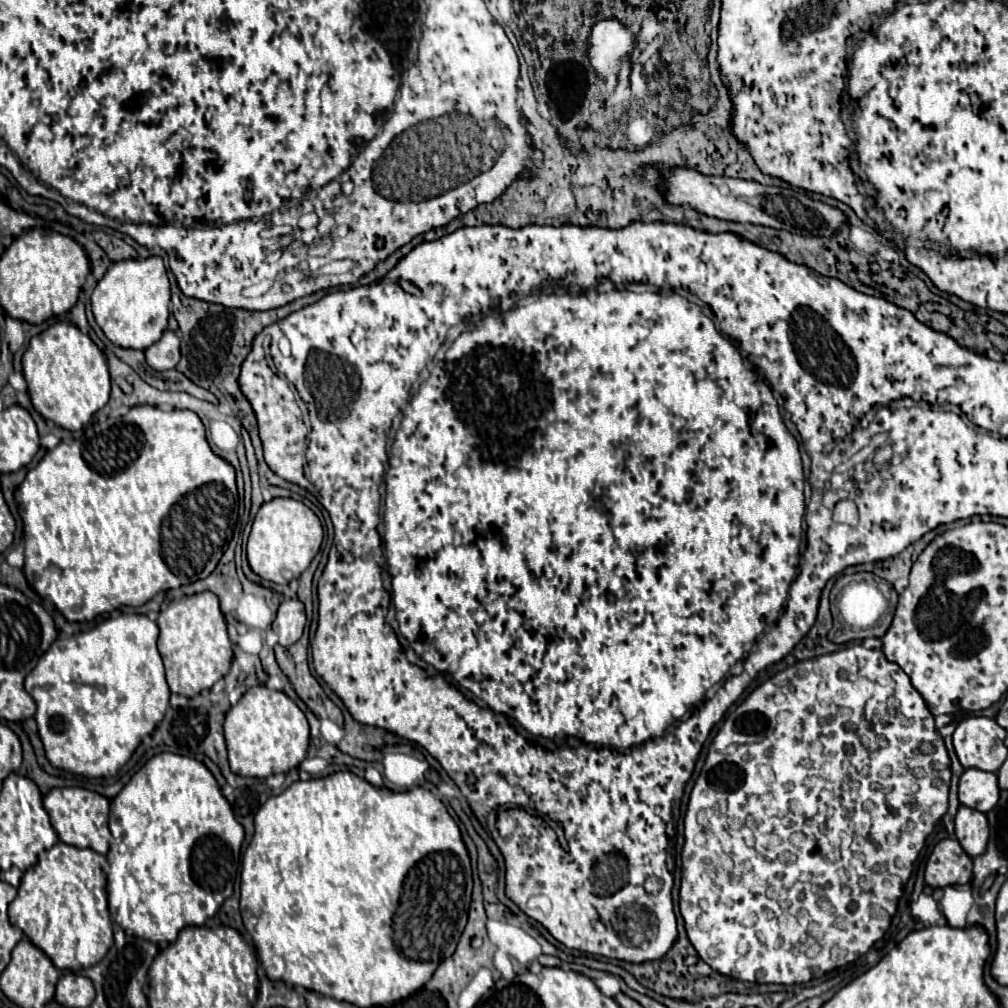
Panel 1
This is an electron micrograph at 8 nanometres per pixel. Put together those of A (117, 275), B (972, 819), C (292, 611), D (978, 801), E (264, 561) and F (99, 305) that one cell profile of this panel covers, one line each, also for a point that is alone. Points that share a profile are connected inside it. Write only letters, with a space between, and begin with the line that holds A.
A F
B
C
D
E

